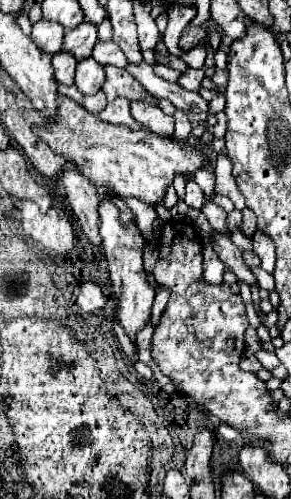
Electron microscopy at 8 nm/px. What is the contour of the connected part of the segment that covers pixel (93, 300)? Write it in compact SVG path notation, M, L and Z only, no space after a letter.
M82 283L80 285L80 295L78 295L78 305L86 311L86 313L94 313L98 309L102 309L106 303L102 289L96 283Z

